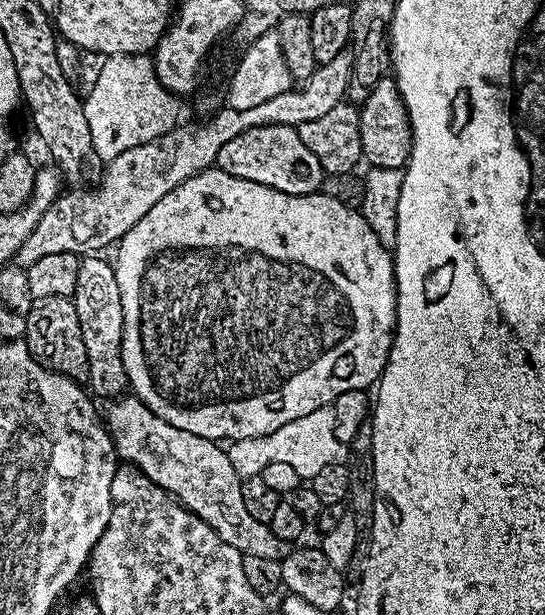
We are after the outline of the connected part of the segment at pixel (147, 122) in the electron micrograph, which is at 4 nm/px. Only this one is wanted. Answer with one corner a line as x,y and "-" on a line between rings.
116,53
108,56
107,61
99,69
95,82
91,85
87,97
82,98
85,119
89,119
89,135
93,135
93,147
95,154
99,156
100,162
108,163
133,147
155,141
166,135
171,129
180,124
179,105
176,94
170,93
165,86
159,82
155,74
155,62
146,53

